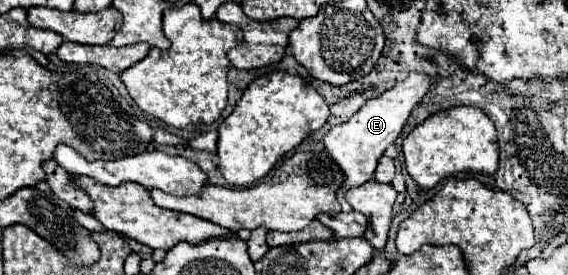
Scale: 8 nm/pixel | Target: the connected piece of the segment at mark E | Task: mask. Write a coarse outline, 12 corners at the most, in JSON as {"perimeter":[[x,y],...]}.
{"perimeter":[[425,73],[365,103],[323,139],[343,171],[337,191],[373,179],[413,107],[431,89]]}

